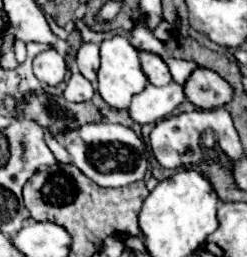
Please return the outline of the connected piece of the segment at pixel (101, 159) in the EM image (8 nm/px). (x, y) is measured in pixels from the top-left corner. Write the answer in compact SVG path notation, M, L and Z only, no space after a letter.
M93 123L85 125L85 129L67 131L65 147L71 155L71 161L101 187L123 187L133 181L139 181L145 177L145 171L149 167L143 139L131 127L125 125Z

